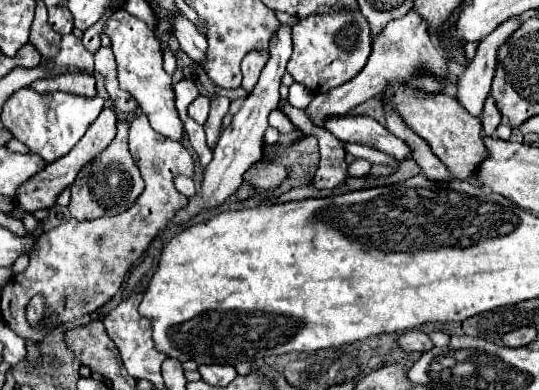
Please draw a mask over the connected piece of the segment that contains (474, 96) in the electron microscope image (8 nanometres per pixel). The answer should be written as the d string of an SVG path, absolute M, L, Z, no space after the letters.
M508 18L506 22L502 22L502 26L498 26L498 30L488 34L478 44L476 56L468 64L466 72L458 78L456 98L472 116L482 114L484 100L490 94L492 78L498 66L498 48L508 42L508 38L514 34L514 30L518 30L520 24L522 22L518 18Z

